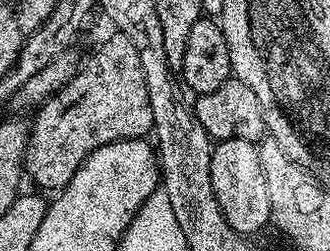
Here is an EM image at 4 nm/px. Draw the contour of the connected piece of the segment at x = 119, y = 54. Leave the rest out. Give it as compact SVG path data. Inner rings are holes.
M114 33L94 51L90 60L83 62L78 72L61 87L49 101L33 112L30 136L26 146L25 174L43 192L57 193L72 181L76 169L96 149L121 139L140 139L151 134L154 126L152 105L148 105L148 85L144 81L144 69L140 69L140 53L128 37Z

